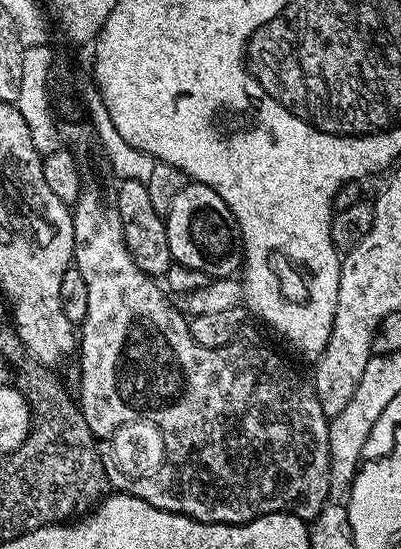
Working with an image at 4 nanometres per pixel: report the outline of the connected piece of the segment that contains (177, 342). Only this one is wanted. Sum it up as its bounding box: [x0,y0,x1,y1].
[71,181,329,525]

